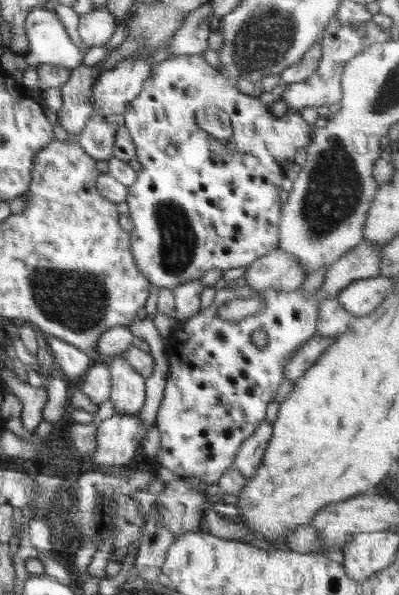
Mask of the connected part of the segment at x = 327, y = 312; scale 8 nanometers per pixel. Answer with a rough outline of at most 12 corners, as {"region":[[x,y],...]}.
{"region":[[338,299],[323,300],[317,312],[317,336],[348,330],[352,315]]}

